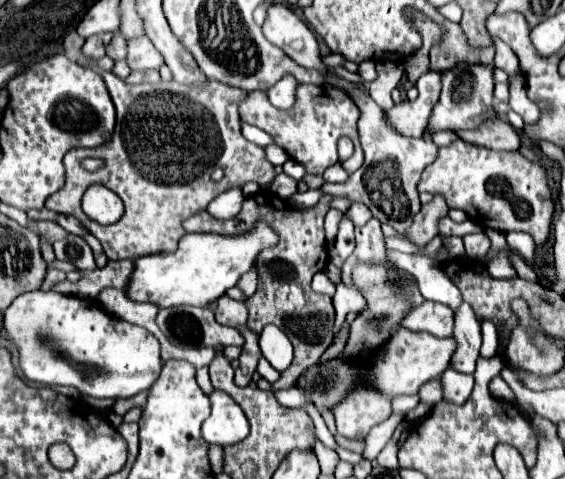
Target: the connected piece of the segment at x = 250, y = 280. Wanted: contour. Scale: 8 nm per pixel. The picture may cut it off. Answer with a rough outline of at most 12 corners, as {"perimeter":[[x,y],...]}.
{"perimeter":[[254,268],[238,284],[246,298],[252,296],[258,288]]}

